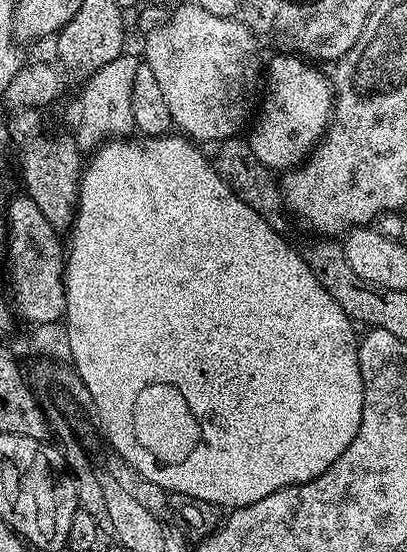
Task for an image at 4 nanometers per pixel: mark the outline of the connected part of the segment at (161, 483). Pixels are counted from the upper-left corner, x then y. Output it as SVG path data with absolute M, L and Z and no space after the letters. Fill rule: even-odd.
M142 136L137 139L141 141L108 140L97 146L90 156L94 157L90 161L88 158L84 166L77 196L77 218L67 241L65 259L67 307L63 321L69 336L68 360L87 391L91 391L106 441L129 466L170 495L182 493L182 498L206 501L216 507L226 505L226 510L232 511L259 503L259 499L267 499L267 495L283 487L302 485L323 475L347 451L363 415L365 388L357 354L359 333L343 307L327 295L304 256L289 246L286 234L247 207L227 187L216 164L210 158L208 161L192 140L173 136Z

